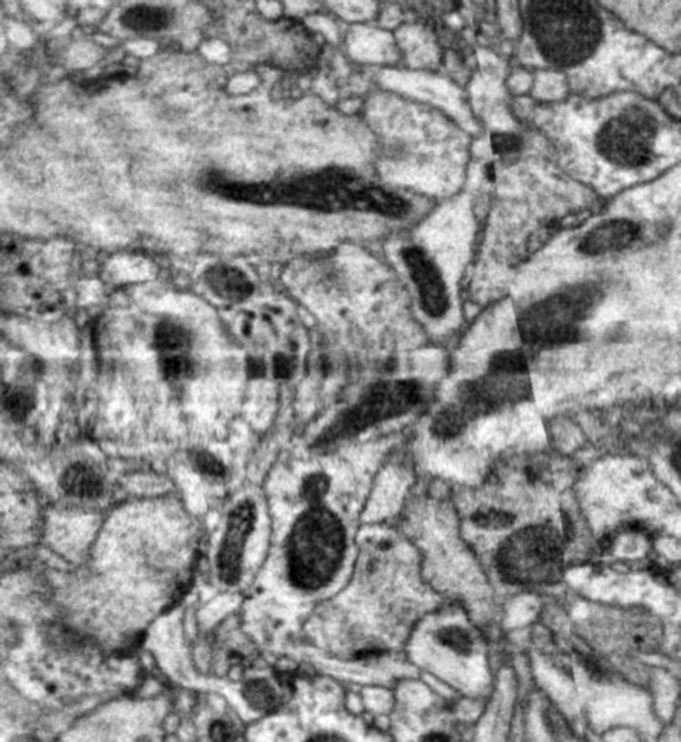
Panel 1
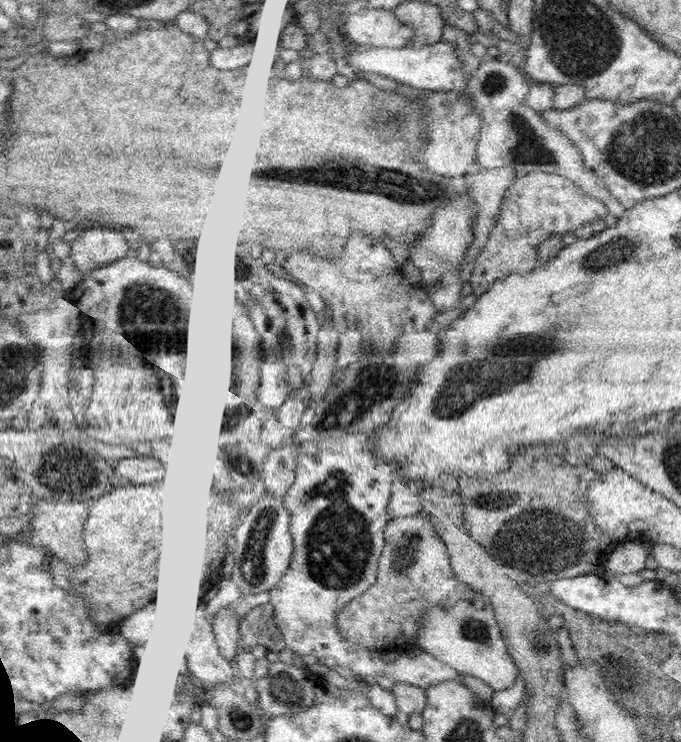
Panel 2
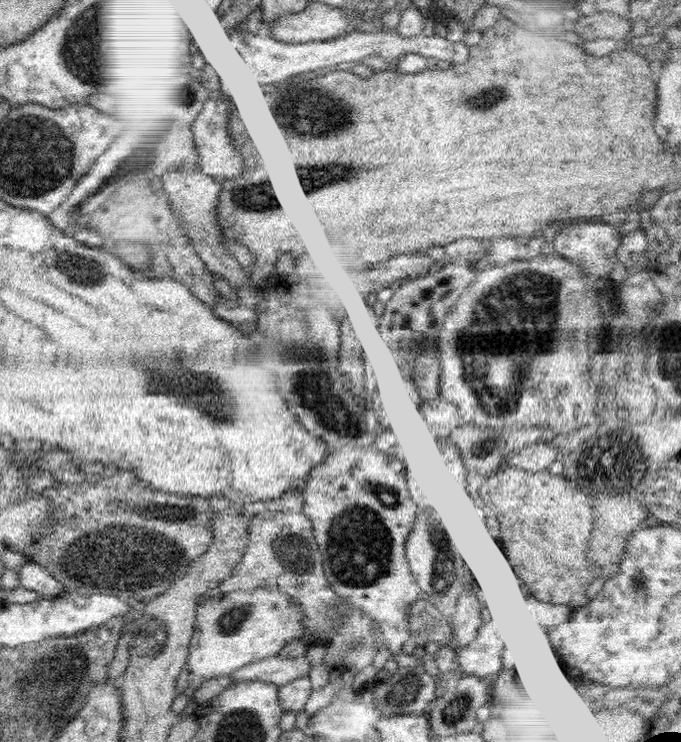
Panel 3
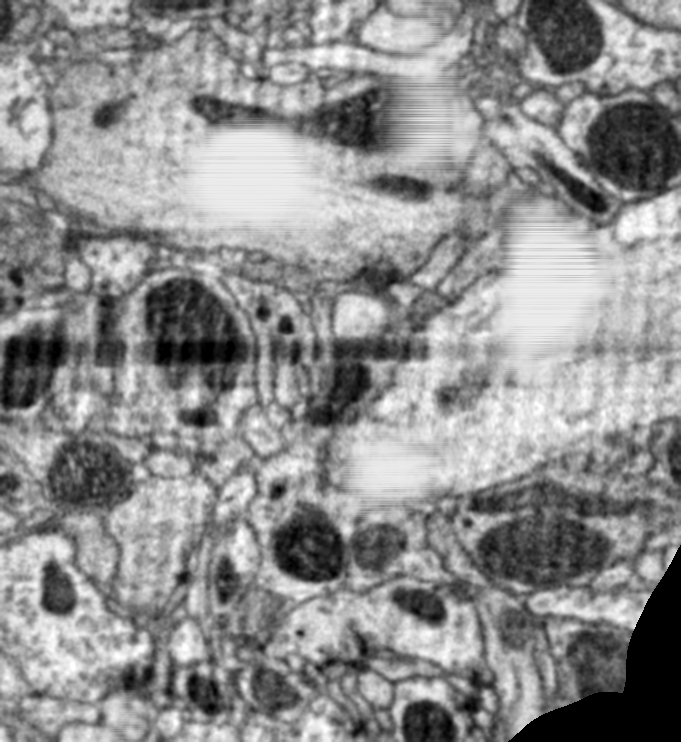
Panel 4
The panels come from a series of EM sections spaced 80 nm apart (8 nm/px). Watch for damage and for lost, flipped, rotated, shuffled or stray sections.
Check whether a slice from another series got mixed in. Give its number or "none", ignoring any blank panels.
none

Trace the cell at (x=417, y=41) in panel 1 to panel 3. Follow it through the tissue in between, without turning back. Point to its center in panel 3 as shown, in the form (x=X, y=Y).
(x=284, y=0)

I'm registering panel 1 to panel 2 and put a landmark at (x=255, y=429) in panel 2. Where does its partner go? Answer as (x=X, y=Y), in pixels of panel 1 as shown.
(x=227, y=433)

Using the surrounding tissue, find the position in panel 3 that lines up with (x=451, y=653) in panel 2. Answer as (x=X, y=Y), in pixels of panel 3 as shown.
(x=251, y=648)

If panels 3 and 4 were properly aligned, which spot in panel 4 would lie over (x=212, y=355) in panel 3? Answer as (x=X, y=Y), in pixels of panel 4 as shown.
(x=456, y=348)

